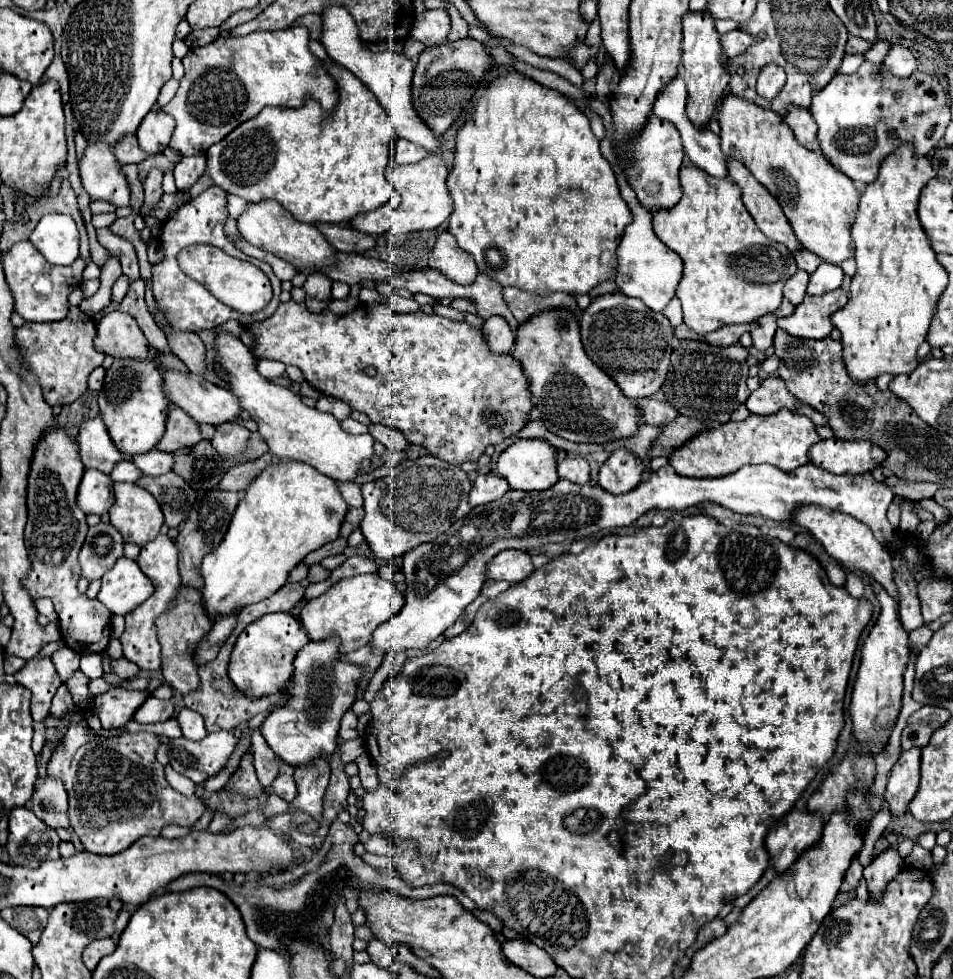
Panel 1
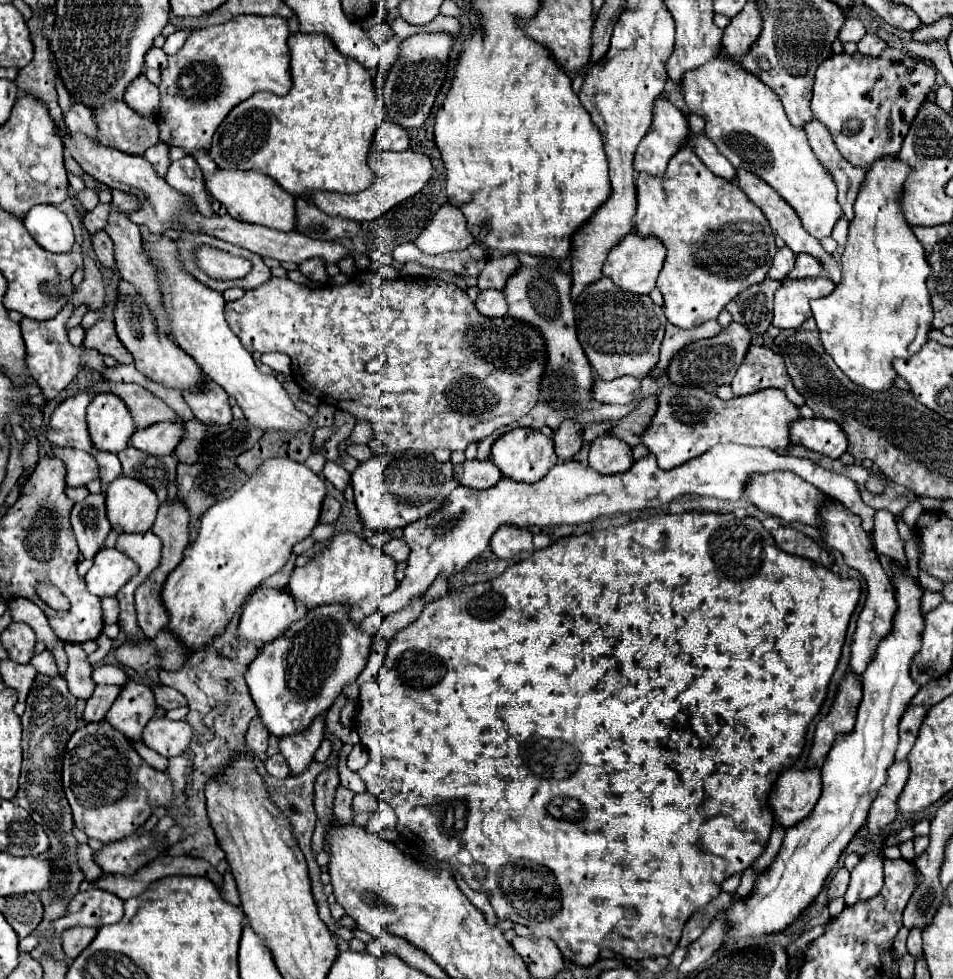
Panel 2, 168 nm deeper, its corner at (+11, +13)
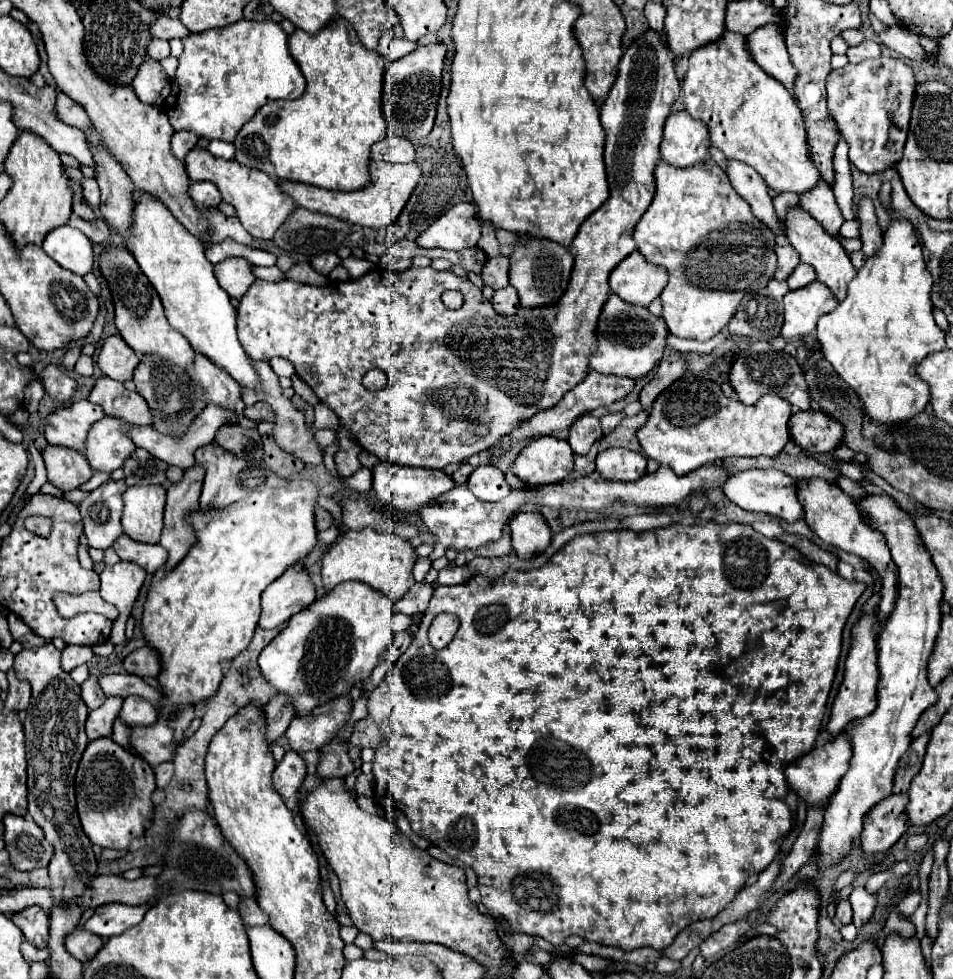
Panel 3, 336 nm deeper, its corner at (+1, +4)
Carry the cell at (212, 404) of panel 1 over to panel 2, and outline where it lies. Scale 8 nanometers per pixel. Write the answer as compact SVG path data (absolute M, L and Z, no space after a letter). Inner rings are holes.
M119 280L119 288L117 288L117 304L113 310L115 316L115 330L119 340L125 344L125 348L129 348L129 352L135 358L135 366L139 372L143 372L147 378L151 378L153 382L159 382L163 386L169 388L199 388L201 386L201 368L199 364L187 356L165 332L161 332L157 328L157 322L151 314L151 310L147 308L145 300L141 298L139 290L129 284L127 280Z

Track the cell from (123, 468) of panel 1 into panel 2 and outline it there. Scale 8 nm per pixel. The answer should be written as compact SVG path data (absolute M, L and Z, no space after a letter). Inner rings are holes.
M97 452L95 456L97 464L99 464L99 478L103 484L109 484L111 480L121 476L121 462L117 458L117 454L107 454L107 452Z

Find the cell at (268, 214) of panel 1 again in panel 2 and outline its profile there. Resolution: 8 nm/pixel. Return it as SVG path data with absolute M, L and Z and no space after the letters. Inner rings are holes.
M217 170L205 176L205 184L211 196L225 204L227 212L241 222L261 224L279 230L295 228L295 198L279 184L275 184L267 174L255 170Z

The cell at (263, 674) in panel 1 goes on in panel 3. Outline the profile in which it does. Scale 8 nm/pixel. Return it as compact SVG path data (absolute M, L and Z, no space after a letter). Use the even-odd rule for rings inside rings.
M301 561L295 567L289 567L277 581L273 581L261 595L261 629L285 627L287 621L313 605L317 599L315 585L309 581L303 571Z

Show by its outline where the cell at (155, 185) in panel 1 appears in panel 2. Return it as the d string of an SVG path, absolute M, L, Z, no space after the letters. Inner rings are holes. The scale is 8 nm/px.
M159 142L159 144L151 146L145 152L145 160L149 160L155 166L155 170L157 170L159 176L165 176L167 174L167 168L171 164L171 160L169 160L169 144Z

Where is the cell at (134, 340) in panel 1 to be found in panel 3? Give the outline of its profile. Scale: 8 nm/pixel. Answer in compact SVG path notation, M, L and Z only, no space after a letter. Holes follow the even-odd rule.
M111 335L101 345L97 365L107 377L117 381L127 381L133 377L133 369L139 365L139 357L121 339L121 335Z

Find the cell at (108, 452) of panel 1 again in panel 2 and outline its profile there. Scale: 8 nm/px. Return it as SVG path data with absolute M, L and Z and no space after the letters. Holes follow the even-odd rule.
M85 392L63 400L51 414L47 426L47 440L55 446L69 446L95 454L85 422L85 408L89 406L89 402L91 396Z

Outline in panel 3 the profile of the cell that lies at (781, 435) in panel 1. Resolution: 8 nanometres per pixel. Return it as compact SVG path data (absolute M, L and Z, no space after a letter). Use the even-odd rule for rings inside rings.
M685 375L655 399L647 423L637 431L637 439L641 443L645 457L669 465L675 475L687 475L711 461L727 459L727 457L759 457L759 455L777 457L787 445L787 441L791 439L789 425L787 425L791 413L793 413L791 405L781 397L775 397L775 393L763 395L761 401L755 405L743 405L741 401L733 401L725 397L715 381L709 381L705 377Z

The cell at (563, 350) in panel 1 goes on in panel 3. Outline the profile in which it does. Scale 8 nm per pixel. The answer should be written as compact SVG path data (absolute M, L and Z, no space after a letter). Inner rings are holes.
M531 239L527 241L525 247L517 247L509 259L511 259L509 281L519 293L521 307L537 309L537 307L551 307L559 303L563 293L567 291L571 271L573 271L573 255L565 247L553 241Z

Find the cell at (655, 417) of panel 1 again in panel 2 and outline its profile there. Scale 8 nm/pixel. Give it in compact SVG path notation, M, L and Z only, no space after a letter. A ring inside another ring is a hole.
M621 376L609 382L595 378L591 388L591 398L595 402L607 402L607 404L627 404L637 394L639 394L639 380L633 376Z

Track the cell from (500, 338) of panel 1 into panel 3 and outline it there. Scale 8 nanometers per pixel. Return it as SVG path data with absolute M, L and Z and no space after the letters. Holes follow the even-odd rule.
M511 285L505 287L505 289L495 291L495 295L491 299L491 305L493 305L495 313L499 313L499 315L515 315L517 309L519 309L517 291Z

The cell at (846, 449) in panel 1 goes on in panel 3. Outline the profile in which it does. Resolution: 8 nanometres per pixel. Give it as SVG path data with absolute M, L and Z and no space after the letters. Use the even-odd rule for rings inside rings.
M799 411L789 419L789 433L805 453L831 453L843 443L845 429L821 411Z

